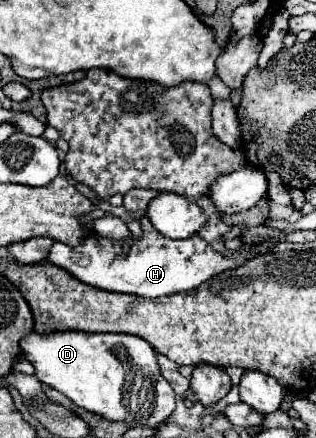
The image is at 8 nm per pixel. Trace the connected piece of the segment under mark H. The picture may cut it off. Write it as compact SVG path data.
M142 218L140 224L142 224L144 234L140 240L134 240L126 256L122 254L120 242L102 238L98 234L90 234L90 238L86 238L82 244L74 248L62 242L54 242L52 250L46 256L46 262L60 266L62 270L70 272L74 278L78 278L80 282L88 286L108 290L108 292L126 292L126 294L136 294L144 298L154 298L154 296L166 296L166 294L176 294L176 292L188 292L200 286L202 282L206 282L208 278L212 278L214 274L240 266L242 262L252 258L254 248L258 248L260 252L266 252L276 244L276 242L242 244L240 250L244 256L226 258L224 254L212 250L212 246L204 242L198 234L184 238L184 240L172 240L172 238L158 234L150 218Z

